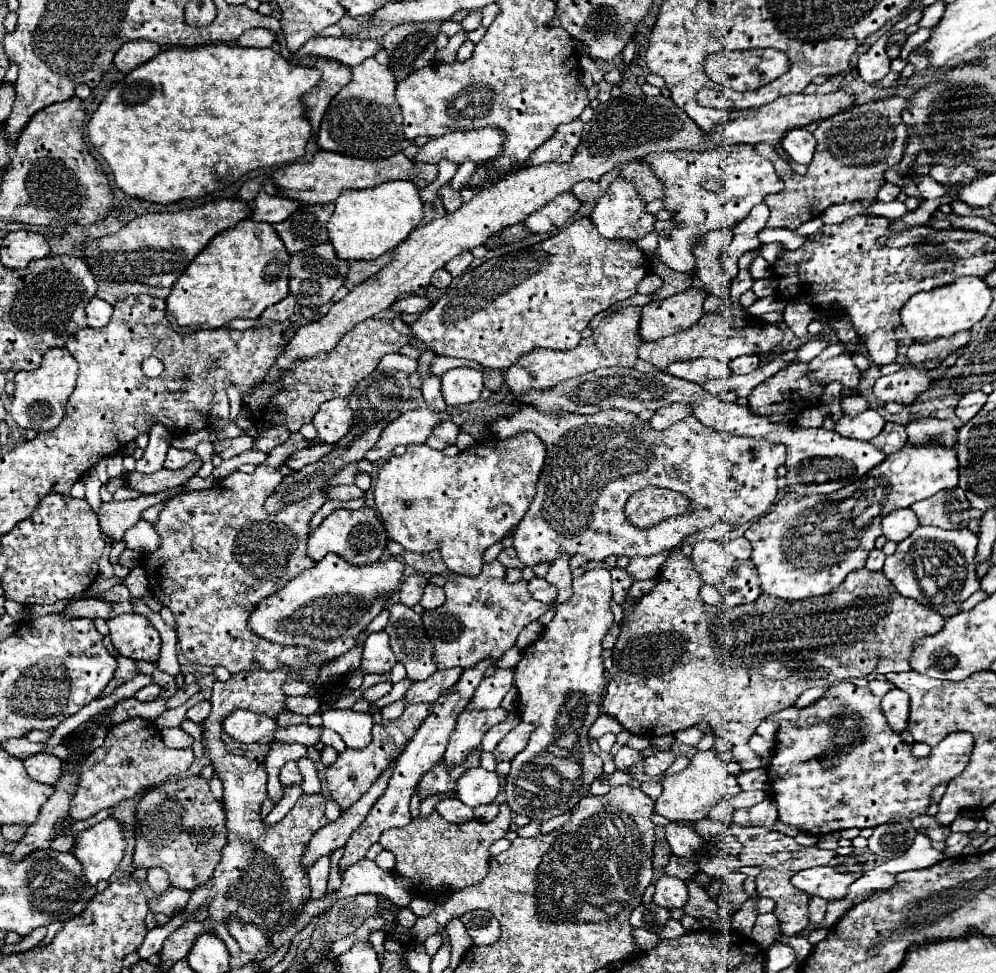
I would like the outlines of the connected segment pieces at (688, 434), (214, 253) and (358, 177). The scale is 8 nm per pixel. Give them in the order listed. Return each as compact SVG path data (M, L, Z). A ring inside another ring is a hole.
M521 407L509 419L491 423L497 439L509 439L521 431L531 431L545 443L545 467L537 481L537 493L529 511L513 533L513 547L519 559L533 567L537 563L553 563L561 553L579 553L593 561L603 561L609 555L655 555L679 545L687 535L693 535L719 521L729 525L743 525L759 519L769 511L779 491L777 467L785 463L785 445L769 443L767 439L739 437L705 427L695 417L681 419L665 431L653 431L649 423L639 423L637 415L627 411L599 411L595 415L571 415L563 411L541 413L535 407ZM643 487L665 487L685 495L693 509L685 515L669 517L649 529L639 529L625 517L625 503Z
M245 219L235 227L219 233L213 241L191 261L187 271L177 279L171 287L167 303L167 315L171 317L175 327L197 331L197 329L221 329L227 327L233 319L255 319L269 305L279 303L289 295L289 253L273 227L269 223L257 223L253 219Z
M317 151L313 161L309 163L293 163L279 169L273 177L273 183L281 195L297 199L307 205L317 205L317 203L333 203L343 189L377 187L393 179L411 181L413 185L419 187L419 191L423 191L429 183L437 179L437 165L413 161L403 153L391 155L389 159L357 159L357 157L347 157L339 153L329 153L329 151Z

